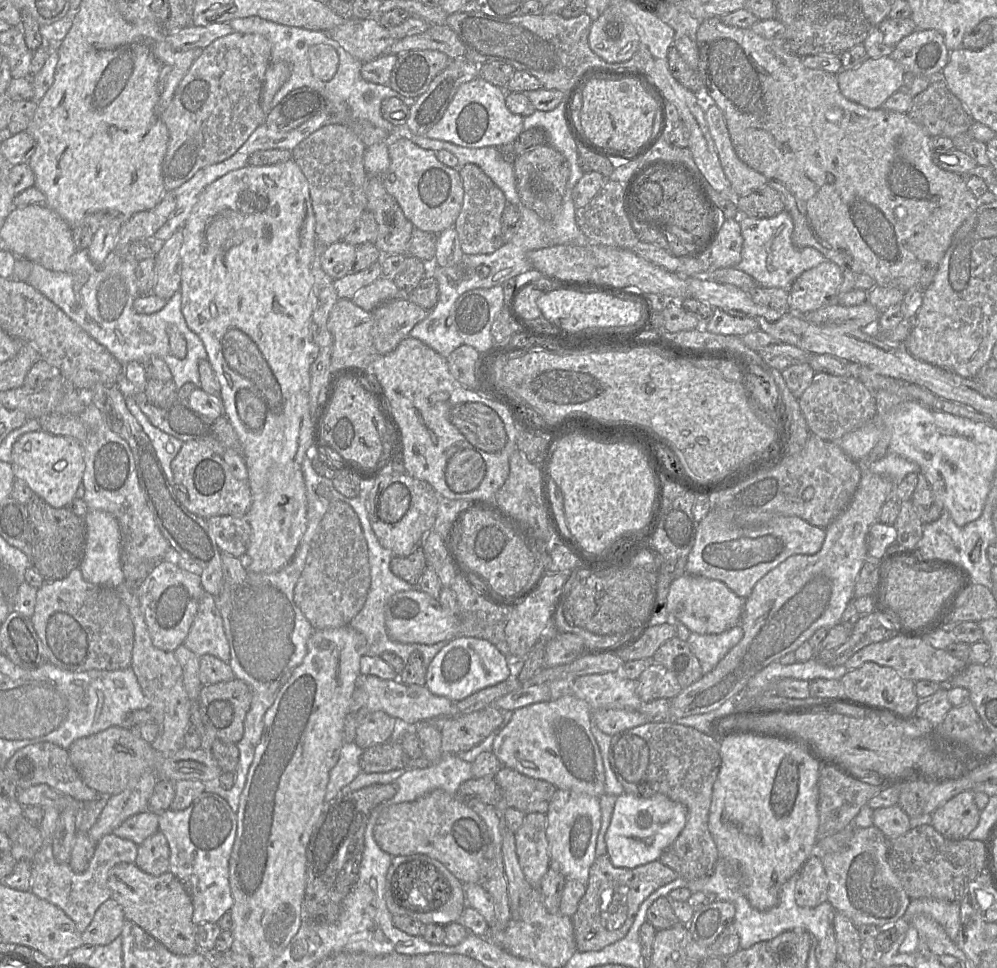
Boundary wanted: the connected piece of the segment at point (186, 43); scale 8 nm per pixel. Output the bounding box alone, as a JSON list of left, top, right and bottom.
[167,22,233,51]

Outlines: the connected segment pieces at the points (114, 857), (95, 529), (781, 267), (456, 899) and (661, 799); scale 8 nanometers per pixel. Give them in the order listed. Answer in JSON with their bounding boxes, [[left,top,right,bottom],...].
[[30,833,137,933],[79,510,125,588],[737,209,827,289],[411,857,467,926],[605,793,687,868]]

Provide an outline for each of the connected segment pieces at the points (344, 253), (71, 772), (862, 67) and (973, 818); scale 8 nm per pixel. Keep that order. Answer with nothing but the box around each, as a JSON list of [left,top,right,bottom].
[[321,240,356,280],[5,742,99,802],[837,56,904,109],[931,790,980,840]]

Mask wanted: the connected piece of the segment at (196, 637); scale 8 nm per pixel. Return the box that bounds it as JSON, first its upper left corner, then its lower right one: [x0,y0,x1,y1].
[183,591,230,663]

